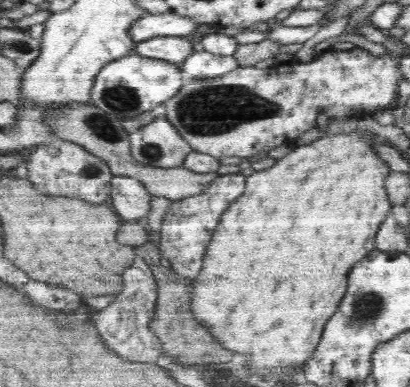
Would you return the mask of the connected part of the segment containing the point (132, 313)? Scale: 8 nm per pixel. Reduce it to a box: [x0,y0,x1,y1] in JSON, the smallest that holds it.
[95,260,164,363]

